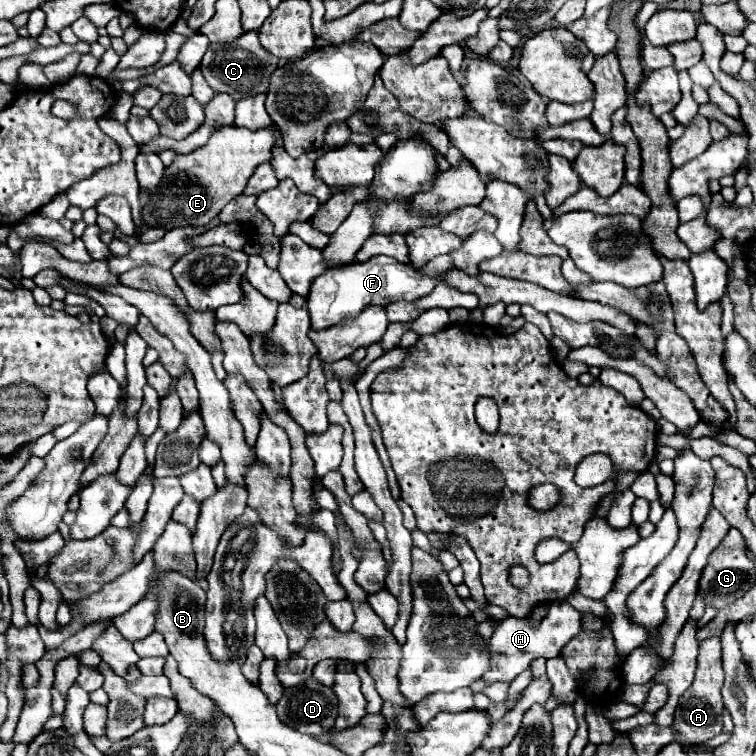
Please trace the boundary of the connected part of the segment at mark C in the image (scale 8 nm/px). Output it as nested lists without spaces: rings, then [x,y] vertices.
[[[246,31],[242,33],[238,39],[230,41],[230,43],[210,43],[200,71],[204,75],[204,79],[208,81],[208,85],[216,91],[216,93],[228,93],[234,99],[242,99],[244,95],[260,95],[268,91],[268,81],[272,71],[278,67],[280,59],[270,55],[258,39],[256,31]]]

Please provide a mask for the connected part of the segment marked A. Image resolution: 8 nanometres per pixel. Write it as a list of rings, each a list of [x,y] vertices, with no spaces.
[[[708,637],[708,639],[700,641],[696,677],[694,677],[692,685],[688,687],[688,691],[680,697],[680,703],[678,703],[676,715],[674,715],[674,727],[684,735],[685,741],[682,746],[685,752],[686,745],[688,747],[700,745],[702,741],[708,741],[722,731],[722,711],[724,711],[724,703],[722,703],[722,695],[720,695],[722,683],[724,683],[724,671],[722,671],[722,663],[720,663],[720,639]]]

